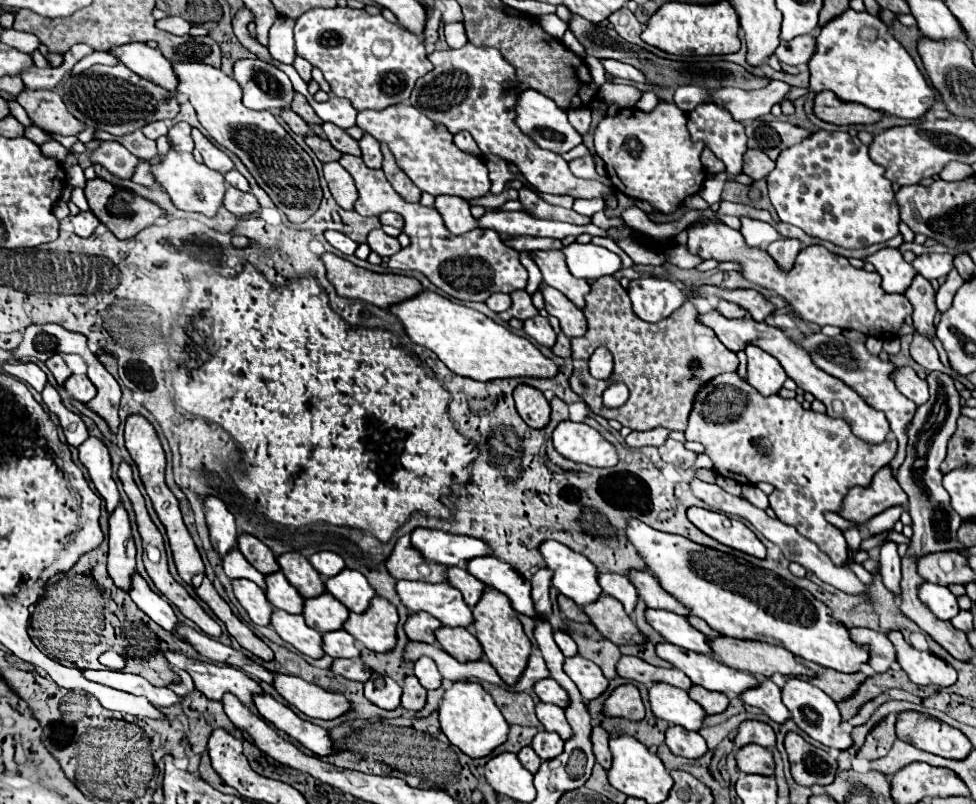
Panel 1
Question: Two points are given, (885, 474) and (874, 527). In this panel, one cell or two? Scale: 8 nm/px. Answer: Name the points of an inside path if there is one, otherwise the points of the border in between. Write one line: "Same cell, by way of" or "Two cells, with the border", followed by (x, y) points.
Two cells, with the border (864, 527), (869, 520), (883, 513), (884, 509), (888, 510), (894, 505), (906, 507)

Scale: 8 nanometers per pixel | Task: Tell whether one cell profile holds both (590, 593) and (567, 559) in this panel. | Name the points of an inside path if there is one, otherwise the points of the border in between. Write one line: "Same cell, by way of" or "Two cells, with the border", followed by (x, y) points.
Same cell, by way of (572, 577)

